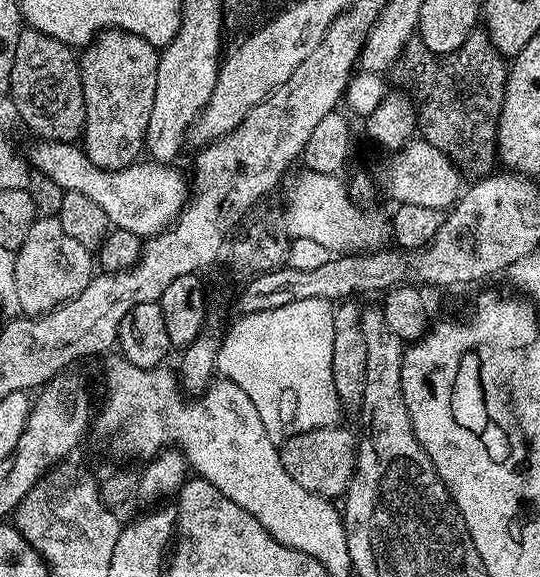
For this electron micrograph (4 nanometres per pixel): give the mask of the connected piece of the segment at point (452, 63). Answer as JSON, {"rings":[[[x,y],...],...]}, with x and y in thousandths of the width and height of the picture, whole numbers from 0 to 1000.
{"rings":[[[876,52],[852,83],[833,94],[798,90],[769,62],[731,104],[724,133],[735,147],[730,151],[756,158],[776,185],[776,232],[785,244],[826,267],[863,310],[881,312],[915,300],[924,281],[920,210],[935,172],[943,114],[913,81],[904,52]]]}

